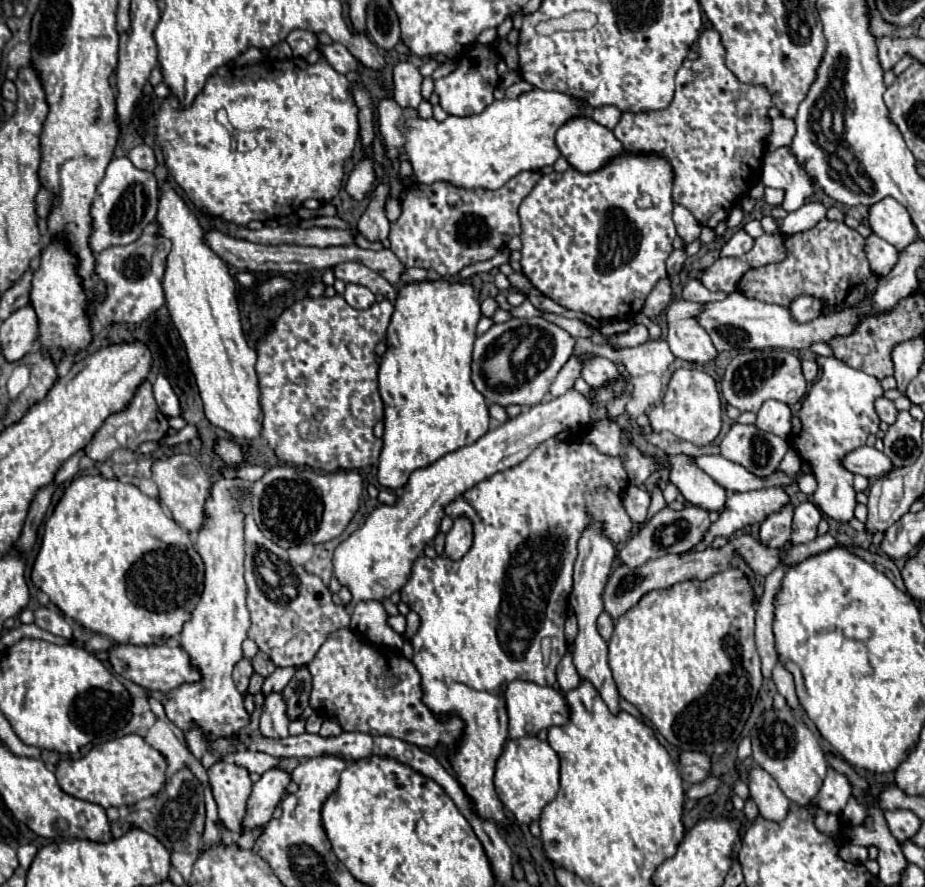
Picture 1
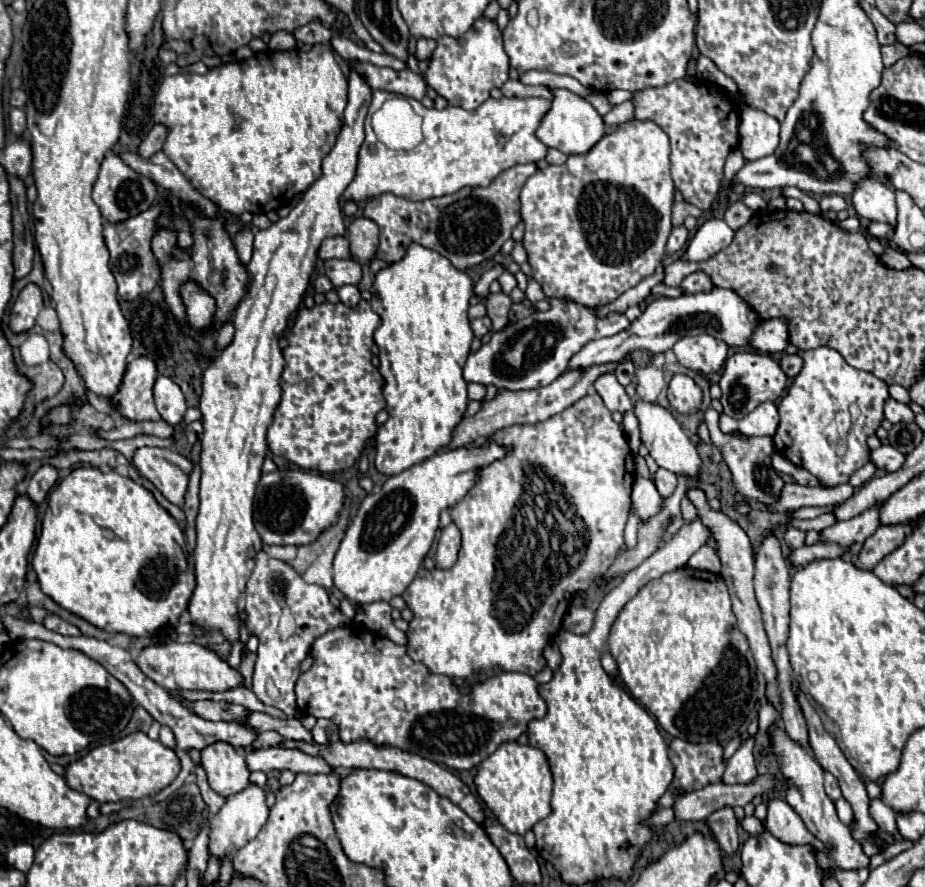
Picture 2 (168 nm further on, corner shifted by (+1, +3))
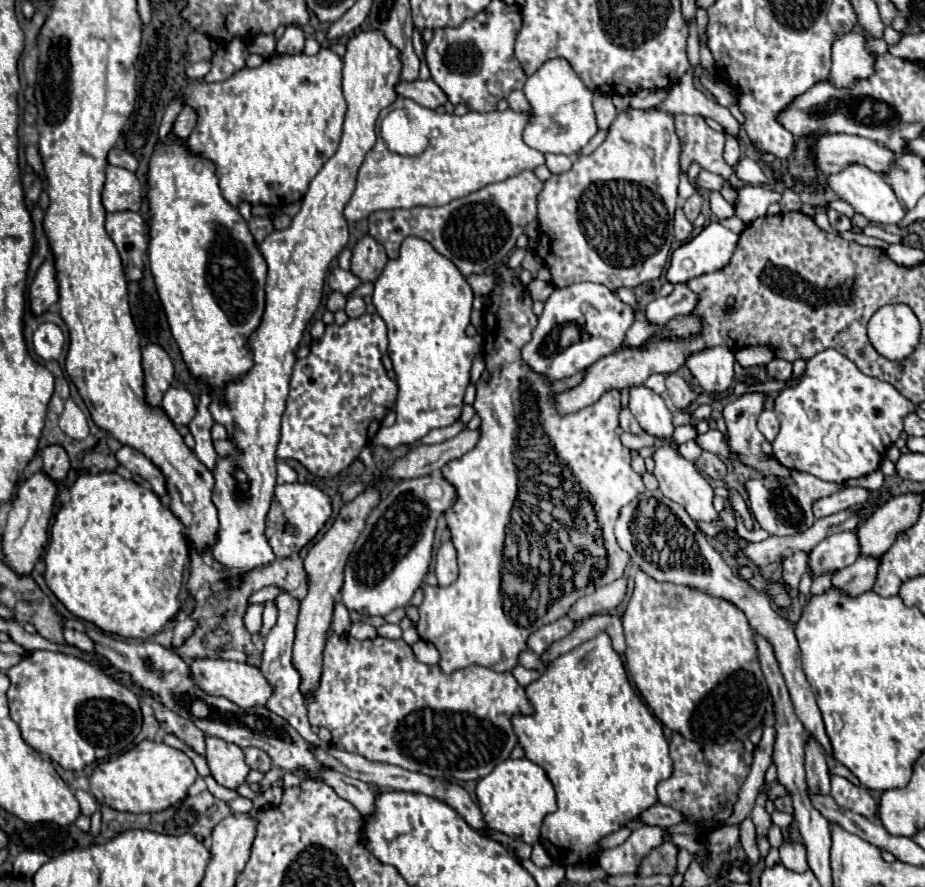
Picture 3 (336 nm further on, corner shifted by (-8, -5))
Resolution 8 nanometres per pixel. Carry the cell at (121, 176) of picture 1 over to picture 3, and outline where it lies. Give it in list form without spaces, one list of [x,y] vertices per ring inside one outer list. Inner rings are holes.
[[[108,166],[106,168],[106,184],[102,192],[102,204],[106,212],[122,212],[132,210],[140,212],[142,208],[142,186],[136,174],[126,168]]]

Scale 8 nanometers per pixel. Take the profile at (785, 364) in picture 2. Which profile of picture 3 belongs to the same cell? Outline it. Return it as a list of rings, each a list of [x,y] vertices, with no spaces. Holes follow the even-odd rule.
[[[776,358],[766,368],[768,368],[768,376],[772,376],[776,380],[790,380],[792,378],[792,364],[788,360]]]

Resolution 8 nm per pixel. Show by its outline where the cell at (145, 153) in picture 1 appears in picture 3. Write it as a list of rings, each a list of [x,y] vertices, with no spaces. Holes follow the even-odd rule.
[[[184,106],[182,112],[178,114],[174,126],[172,126],[172,134],[176,136],[178,142],[186,142],[186,138],[190,136],[194,124],[196,124],[196,112],[190,106]]]

